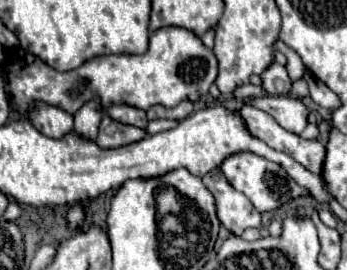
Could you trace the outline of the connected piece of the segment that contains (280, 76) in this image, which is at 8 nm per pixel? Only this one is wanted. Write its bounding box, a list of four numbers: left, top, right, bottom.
[261,63,291,95]

